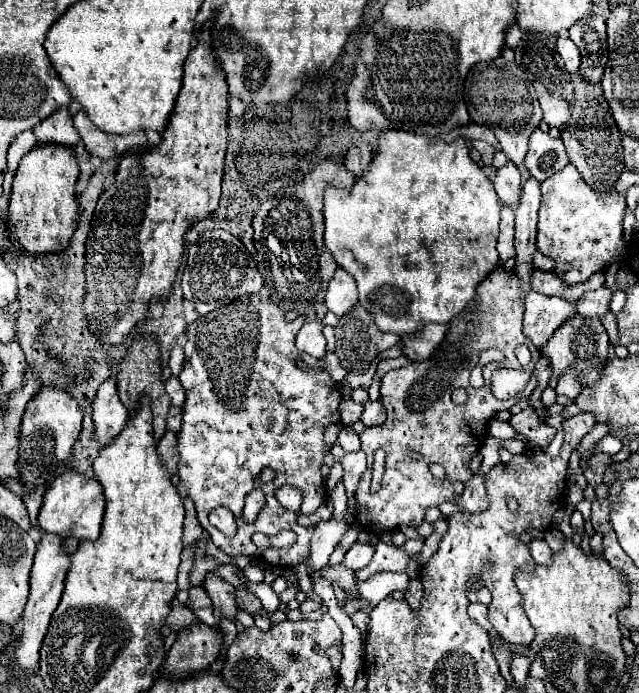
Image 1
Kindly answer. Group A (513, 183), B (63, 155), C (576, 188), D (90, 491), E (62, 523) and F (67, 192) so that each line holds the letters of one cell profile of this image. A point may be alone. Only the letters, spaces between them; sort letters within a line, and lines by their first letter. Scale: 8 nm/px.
A
B F
C
D E

